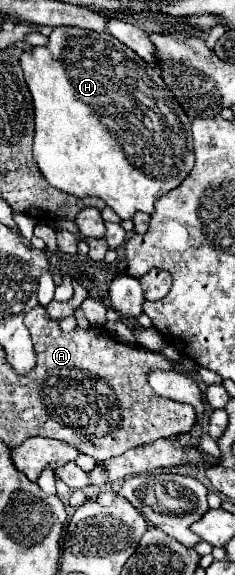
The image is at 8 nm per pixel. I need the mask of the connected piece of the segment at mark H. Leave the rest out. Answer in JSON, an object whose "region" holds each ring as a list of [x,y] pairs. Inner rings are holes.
{"region":[[[69,26],[53,28],[49,42],[45,46],[35,46],[31,52],[21,52],[19,62],[21,62],[23,76],[25,76],[27,88],[33,96],[33,106],[35,106],[33,158],[35,158],[35,164],[39,166],[41,174],[45,176],[45,180],[51,186],[55,186],[57,190],[67,192],[67,194],[77,196],[77,198],[97,196],[97,198],[105,200],[105,204],[111,206],[121,216],[121,220],[127,220],[127,218],[133,218],[133,214],[137,210],[153,214],[155,200],[159,200],[169,190],[177,188],[185,180],[185,176],[191,172],[193,160],[195,160],[193,138],[191,138],[191,120],[187,118],[187,114],[183,112],[179,102],[173,98],[169,88],[163,84],[157,68],[153,68],[153,64],[147,64],[145,60],[139,60],[139,56],[135,56],[135,52],[131,52],[125,44],[121,44],[109,32],[83,32],[83,28],[69,28]]]}

